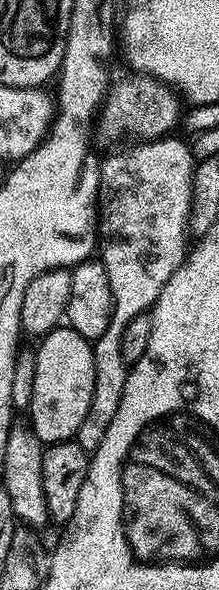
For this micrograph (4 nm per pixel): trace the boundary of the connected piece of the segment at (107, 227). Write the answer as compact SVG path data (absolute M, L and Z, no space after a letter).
M165 136L154 142L142 142L133 147L133 150L124 150L121 154L116 154L105 162L103 159L99 163L98 258L104 263L110 280L113 309L106 332L102 332L102 336L92 342L90 412L84 414L82 428L76 430L74 439L82 449L89 452L95 452L102 444L102 436L106 436L106 428L110 428L110 420L114 420L118 404L122 404L122 392L126 388L130 369L129 363L125 362L122 356L122 332L126 324L134 320L134 316L151 311L162 288L166 288L166 280L174 276L174 272L184 263L186 257L184 234L189 233L188 214L192 210L192 147L187 141L179 142L176 136Z

